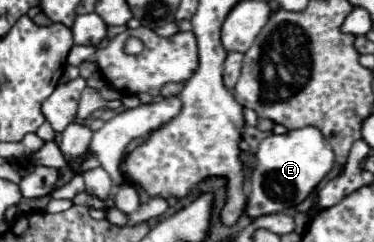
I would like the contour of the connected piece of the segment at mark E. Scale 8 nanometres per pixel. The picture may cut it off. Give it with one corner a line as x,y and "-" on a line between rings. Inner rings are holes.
276,124
273,134
275,135
269,135
267,139
261,141
255,155
257,165
251,173
251,193
245,209
245,215
251,219
269,213
287,211
303,203
321,183
321,179
331,171
335,161
329,143
325,141
325,137
317,127
288,131
282,125

